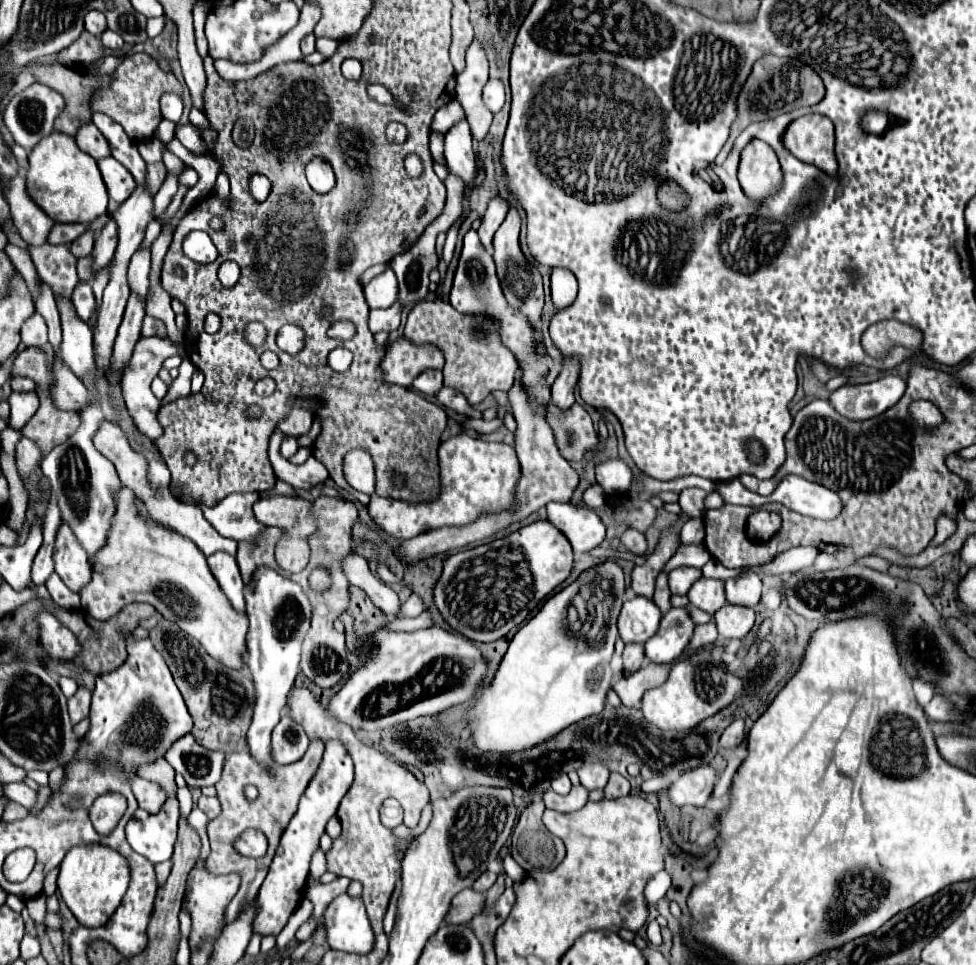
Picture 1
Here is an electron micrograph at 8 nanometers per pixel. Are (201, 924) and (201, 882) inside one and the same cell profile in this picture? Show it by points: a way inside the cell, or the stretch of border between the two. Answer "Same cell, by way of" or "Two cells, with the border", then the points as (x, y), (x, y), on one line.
Same cell, by way of (204, 903)

